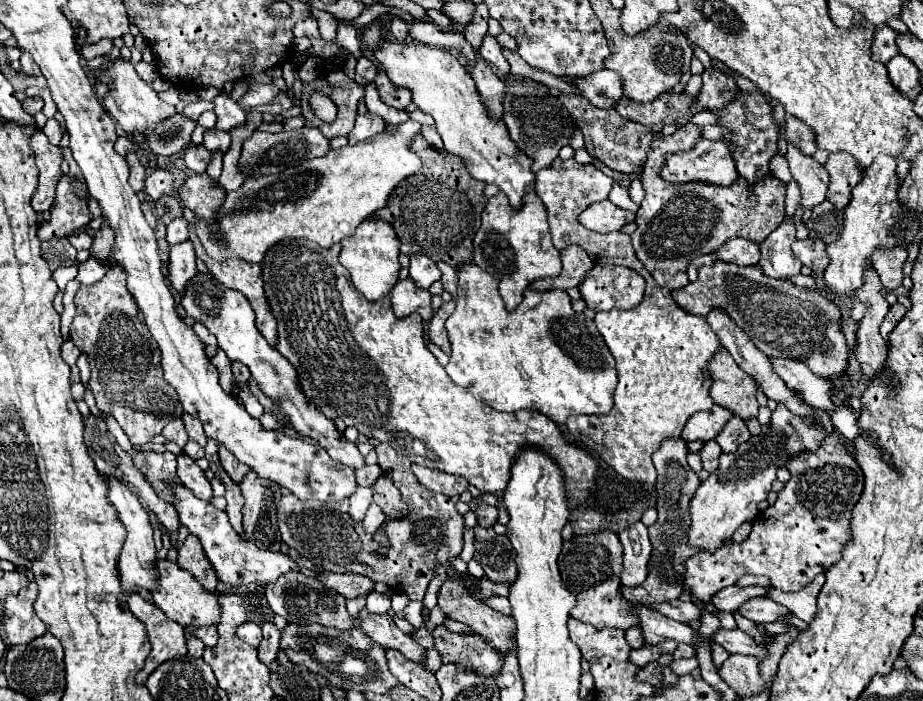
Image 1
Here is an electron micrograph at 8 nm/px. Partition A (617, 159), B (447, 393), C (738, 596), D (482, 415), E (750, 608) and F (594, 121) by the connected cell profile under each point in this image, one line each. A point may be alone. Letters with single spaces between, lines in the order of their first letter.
A F
B D
C
E

